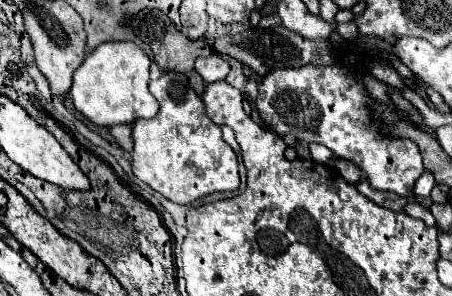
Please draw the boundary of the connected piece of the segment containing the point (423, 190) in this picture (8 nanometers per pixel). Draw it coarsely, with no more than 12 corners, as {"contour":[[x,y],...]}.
{"contour":[[431,171],[419,177],[415,183],[417,197],[429,197],[435,185]]}

